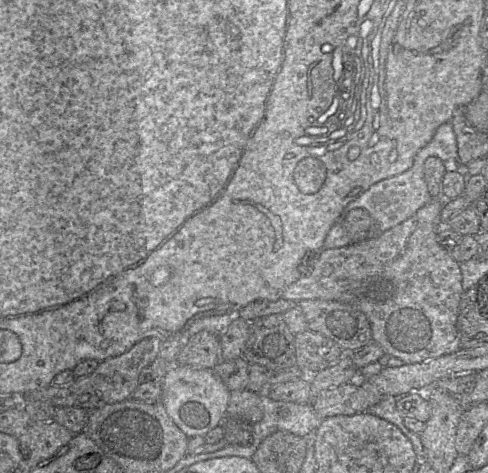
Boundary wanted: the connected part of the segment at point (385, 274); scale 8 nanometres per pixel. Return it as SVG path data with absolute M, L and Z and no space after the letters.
M432 199L425 206L420 208L413 216L381 234L375 234L369 239L358 243L352 243L348 246L333 249L322 249L318 253L310 255L305 262L307 265L307 262L313 261L313 265L309 266L307 271L304 268L304 275L285 289L282 298L296 302L308 299L330 300L346 303L355 307L364 313L369 321L372 331L372 341L378 343L386 354L401 359L406 364L418 363L458 351L461 349L459 332L457 330L457 316L463 294L462 273L460 263L454 260L451 254L437 241L437 234L441 228L440 215L443 205L444 201L442 199Z

